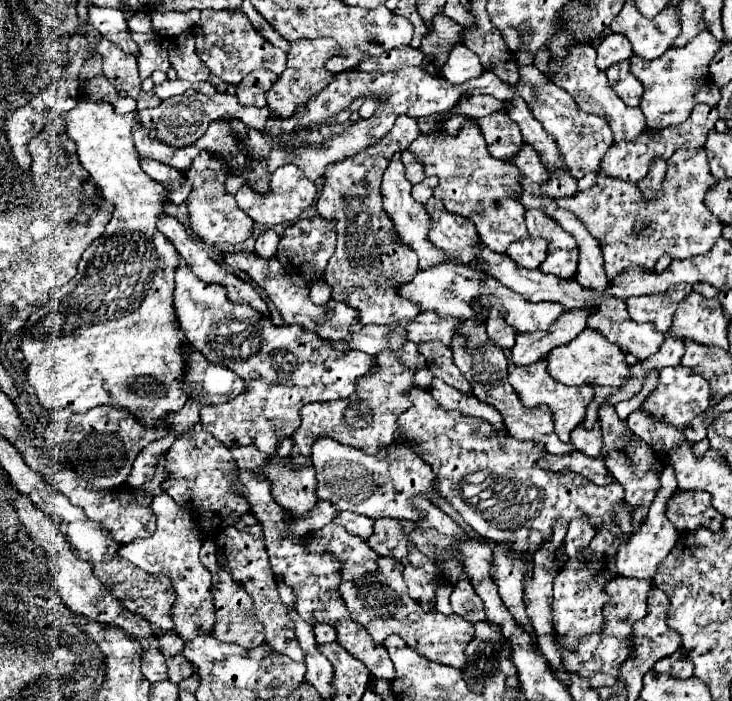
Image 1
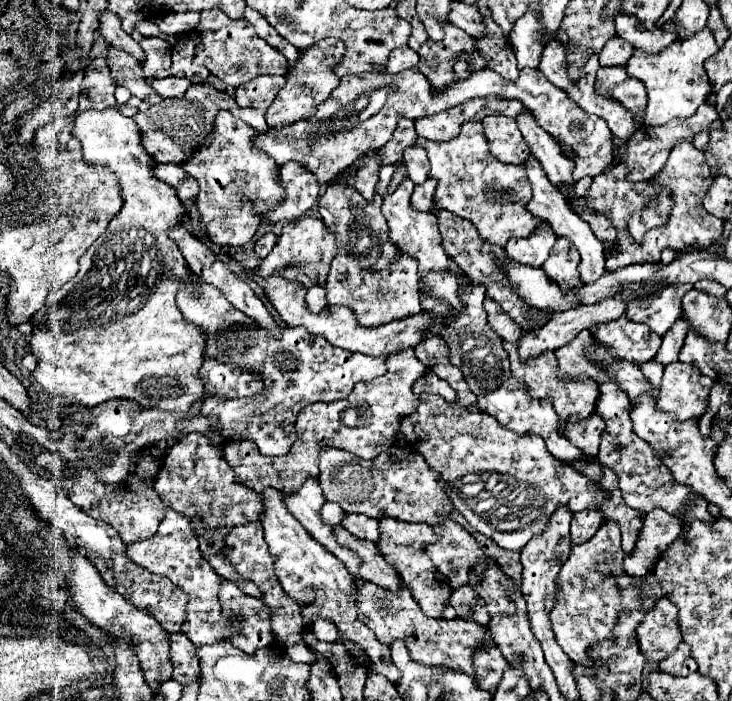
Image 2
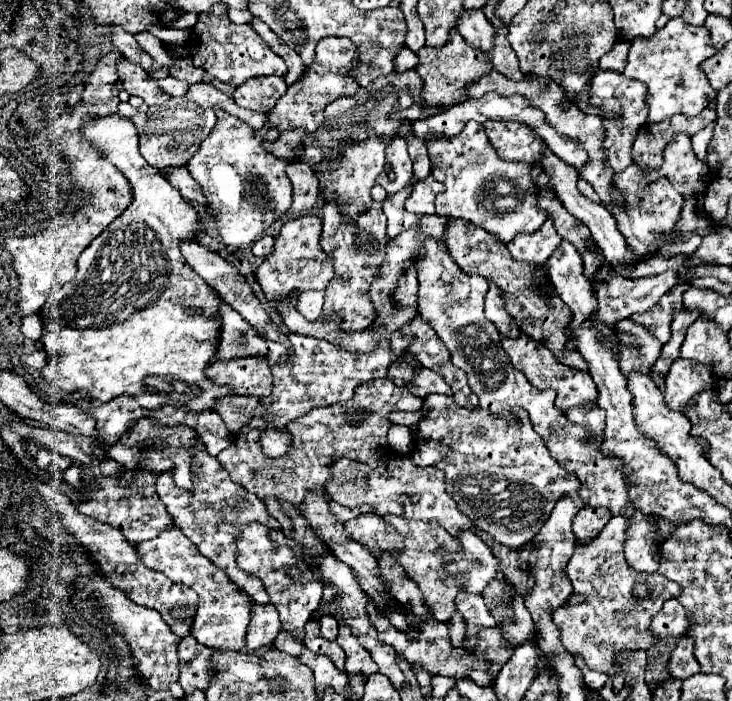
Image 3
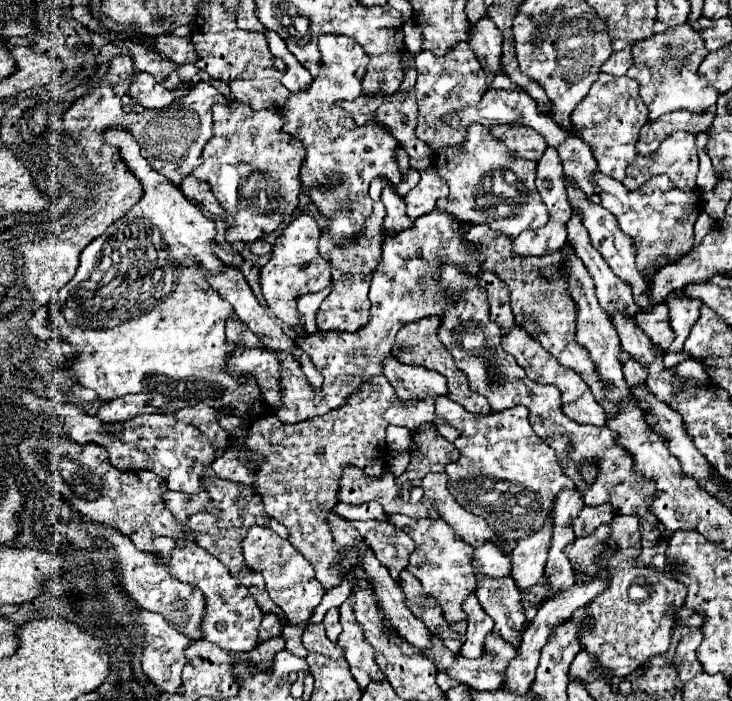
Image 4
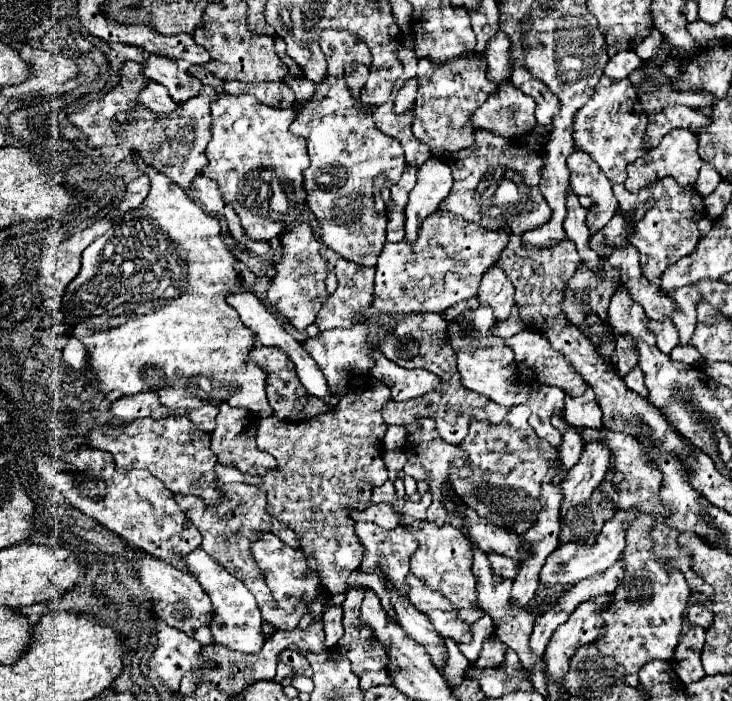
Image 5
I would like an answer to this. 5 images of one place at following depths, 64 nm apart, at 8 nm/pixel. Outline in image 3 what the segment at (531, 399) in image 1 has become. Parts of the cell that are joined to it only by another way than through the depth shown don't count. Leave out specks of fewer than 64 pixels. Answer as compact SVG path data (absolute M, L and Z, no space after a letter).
M522 334L520 338L504 338L502 348L504 348L504 352L508 352L512 366L518 372L524 372L524 376L528 378L528 382L534 388L538 388L538 390L552 388L556 392L556 408L560 408L560 412L566 412L568 408L574 408L580 404L588 404L588 408L592 408L592 404L596 404L596 384L592 384L592 376L588 372L580 372L580 370L560 364L556 360L556 356L552 356L552 352L548 352L546 346L536 344L530 336Z

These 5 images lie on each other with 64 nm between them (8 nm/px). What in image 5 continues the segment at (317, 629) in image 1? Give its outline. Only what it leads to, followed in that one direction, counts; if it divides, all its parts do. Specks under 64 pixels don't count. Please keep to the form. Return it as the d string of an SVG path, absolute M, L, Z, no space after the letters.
M334 606L334 608L328 608L322 616L324 620L324 632L326 632L326 646L332 648L336 646L336 642L342 638L344 629L342 625L343 608L340 606Z

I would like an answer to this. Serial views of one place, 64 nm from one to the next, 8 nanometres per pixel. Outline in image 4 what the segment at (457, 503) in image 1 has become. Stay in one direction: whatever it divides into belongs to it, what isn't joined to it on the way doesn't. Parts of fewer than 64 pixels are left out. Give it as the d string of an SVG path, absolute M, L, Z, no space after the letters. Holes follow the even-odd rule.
M436 396L434 402L436 416L460 430L460 436L454 440L460 458L446 464L448 486L456 502L460 502L462 508L468 508L468 512L484 516L508 544L516 544L516 540L522 540L528 536L528 532L542 528L558 492L564 488L574 488L574 482L560 468L554 450L534 434L528 422L528 410L524 406L514 406L488 416L476 416L464 410L460 404L448 400L448 396ZM500 482L500 492L504 490L512 494L510 506L494 498L490 500L490 496L500 498L500 494L496 494L498 490L494 488Z

